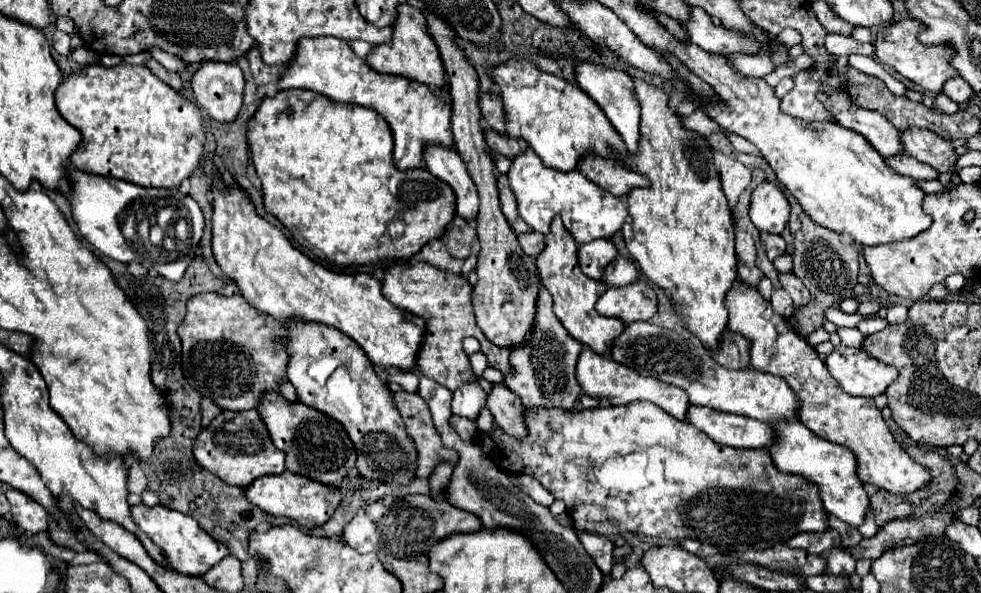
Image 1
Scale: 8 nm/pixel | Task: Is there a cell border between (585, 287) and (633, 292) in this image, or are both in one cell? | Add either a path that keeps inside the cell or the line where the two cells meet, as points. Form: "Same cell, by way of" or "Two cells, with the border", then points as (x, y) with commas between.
Two cells, with the border (607, 286), (606, 292), (596, 303), (596, 309), (598, 313), (608, 317), (617, 317), (626, 324)

